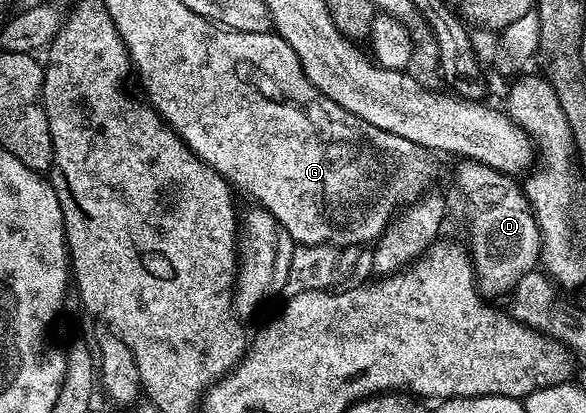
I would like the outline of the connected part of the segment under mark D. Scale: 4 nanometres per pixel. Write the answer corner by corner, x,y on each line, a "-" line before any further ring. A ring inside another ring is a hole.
463,160
459,163
459,171
455,178
459,181
459,190
467,201
467,218
471,221
471,269
475,271
475,285
480,294
507,294
534,266
538,267
543,252
543,233
539,230
539,221
527,199
524,187
519,186
510,174
502,174
500,170
486,166
481,162

